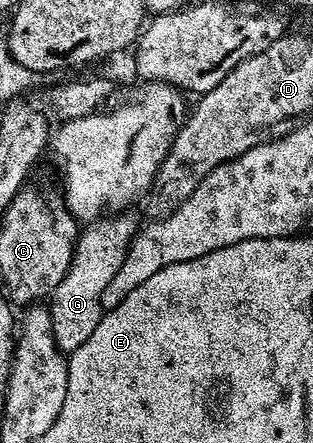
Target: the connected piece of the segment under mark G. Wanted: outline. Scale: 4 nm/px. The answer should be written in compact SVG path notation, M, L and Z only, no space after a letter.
M119 211L114 215L104 215L98 221L89 221L82 226L79 238L75 241L75 254L69 263L69 271L52 291L49 298L51 326L57 347L69 355L93 335L97 323L105 310L101 307L101 291L109 287L109 279L117 275L117 267L125 263L127 248L131 246L137 232L137 224L130 212Z

